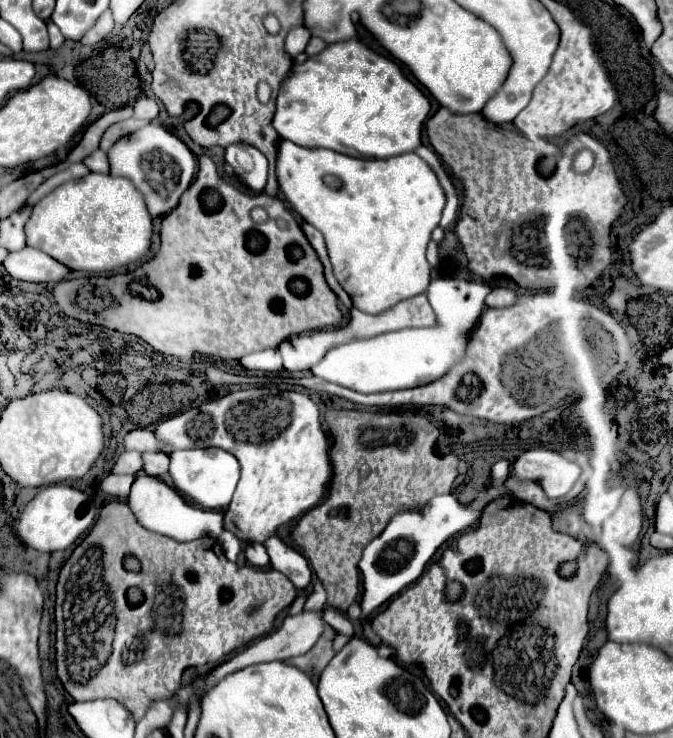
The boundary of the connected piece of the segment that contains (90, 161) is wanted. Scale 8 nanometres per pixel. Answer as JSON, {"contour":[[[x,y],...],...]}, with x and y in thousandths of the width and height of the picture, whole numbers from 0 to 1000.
{"contour":[[[143,202],[137,210],[131,210],[125,215],[125,224],[134,229],[134,232],[143,232],[143,234],[160,234],[163,232],[163,224],[160,224],[160,213],[155,205]]]}

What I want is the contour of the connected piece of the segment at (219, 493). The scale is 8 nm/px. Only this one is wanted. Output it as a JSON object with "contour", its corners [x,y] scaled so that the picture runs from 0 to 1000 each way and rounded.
{"contour":[[[273,608],[253,614],[253,644],[264,668],[303,690],[333,690],[345,679],[357,649],[357,627],[330,608]]]}

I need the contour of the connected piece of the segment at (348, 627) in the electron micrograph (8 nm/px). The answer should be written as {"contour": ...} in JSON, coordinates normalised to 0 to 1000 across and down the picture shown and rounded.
{"contour":[[[484,822],[484,828],[481,828],[481,841],[484,841],[499,858],[505,858],[505,860],[517,860],[517,863],[526,860],[523,844],[520,844],[517,836],[514,836],[511,831],[505,831],[505,828],[496,828],[496,825]]]}

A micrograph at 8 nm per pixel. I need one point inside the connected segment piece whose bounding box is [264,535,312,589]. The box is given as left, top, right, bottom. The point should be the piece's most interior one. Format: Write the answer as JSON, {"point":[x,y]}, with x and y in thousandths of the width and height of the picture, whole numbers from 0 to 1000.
{"point":[421,756]}

